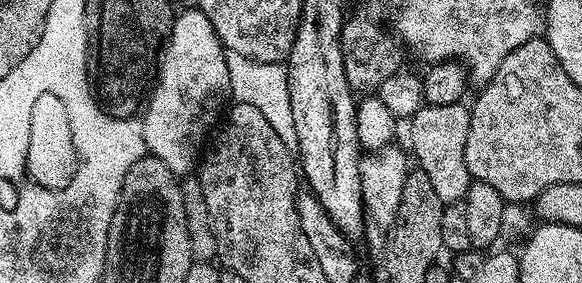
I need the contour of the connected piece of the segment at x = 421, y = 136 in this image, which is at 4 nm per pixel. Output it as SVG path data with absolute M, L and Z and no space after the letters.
M424 103L409 119L414 164L425 171L425 175L429 175L433 191L437 191L437 199L444 203L462 201L473 180L469 175L469 167L465 167L465 139L469 139L470 118L471 110L463 103L449 107Z

